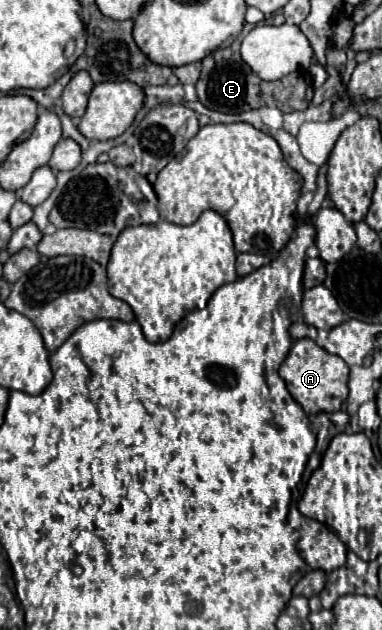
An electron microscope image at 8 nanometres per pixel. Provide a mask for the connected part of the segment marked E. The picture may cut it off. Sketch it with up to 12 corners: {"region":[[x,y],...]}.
{"region":[[239,46],[203,60],[199,102],[217,112],[307,108],[305,72],[265,82]]}

